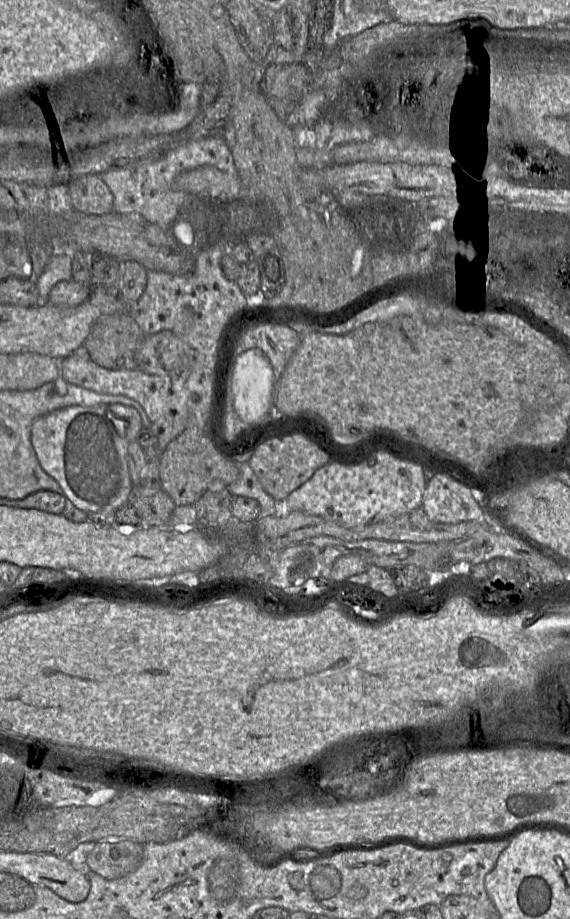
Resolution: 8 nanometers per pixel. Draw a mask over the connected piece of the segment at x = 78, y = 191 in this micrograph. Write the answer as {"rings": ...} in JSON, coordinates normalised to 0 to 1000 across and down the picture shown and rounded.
{"rings":[[[153,189],[123,197],[118,210],[132,230],[181,234],[198,229],[198,210],[170,189]]]}

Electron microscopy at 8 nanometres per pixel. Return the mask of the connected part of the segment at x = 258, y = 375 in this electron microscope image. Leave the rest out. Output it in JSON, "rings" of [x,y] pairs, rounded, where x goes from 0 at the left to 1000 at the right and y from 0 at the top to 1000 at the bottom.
{"rings":[[[439,380],[412,390],[404,424],[411,445],[439,461],[460,457],[475,444],[482,407],[456,380]]]}

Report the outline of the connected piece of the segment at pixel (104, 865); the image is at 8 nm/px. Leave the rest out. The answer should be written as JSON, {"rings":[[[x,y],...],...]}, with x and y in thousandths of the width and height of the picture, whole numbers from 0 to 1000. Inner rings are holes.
{"rings":[[[212,914],[168,916],[151,937],[160,948],[200,958],[235,948],[249,935],[249,918]]]}

